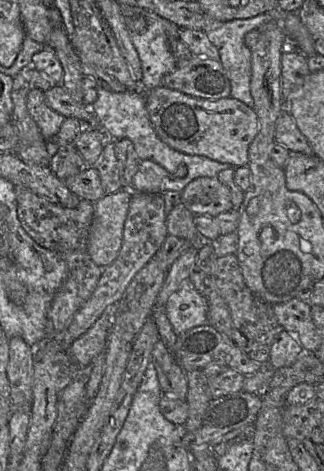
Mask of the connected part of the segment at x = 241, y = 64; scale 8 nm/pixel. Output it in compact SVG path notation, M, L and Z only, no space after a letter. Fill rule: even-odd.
M275 10L275 12L263 13L251 18L234 19L219 24L218 27L206 32L210 42L217 48L219 61L223 66L231 85L230 97L240 100L244 104L253 108L254 101L250 91L251 81L251 50L245 45L245 35L253 29L267 23L281 23L286 11Z

